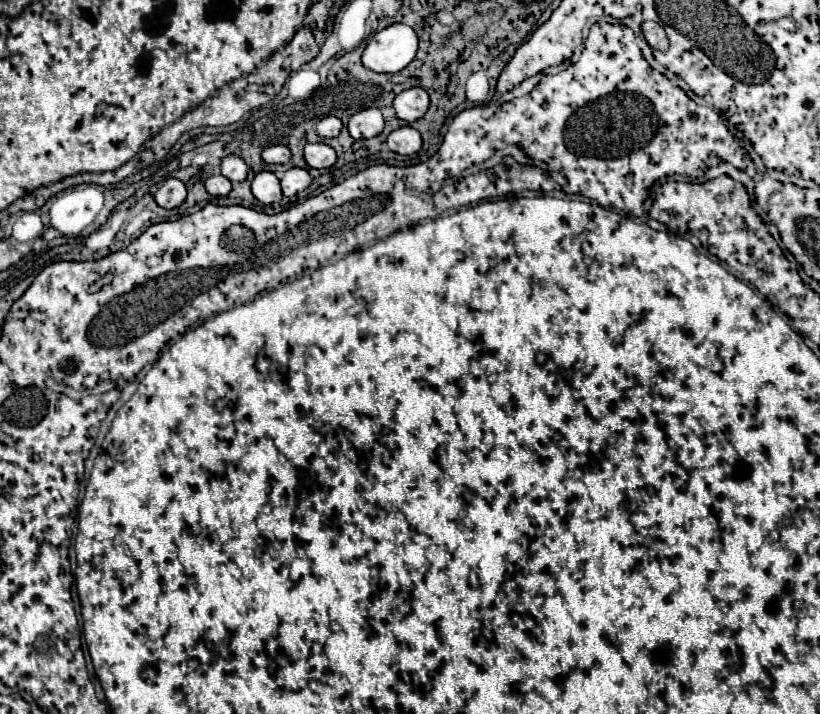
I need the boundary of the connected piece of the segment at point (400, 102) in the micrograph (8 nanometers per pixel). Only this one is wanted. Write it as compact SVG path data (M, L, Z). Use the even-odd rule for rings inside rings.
M423 88L403 90L399 96L395 96L393 108L395 108L397 118L411 124L425 116L425 112L429 108L429 94Z

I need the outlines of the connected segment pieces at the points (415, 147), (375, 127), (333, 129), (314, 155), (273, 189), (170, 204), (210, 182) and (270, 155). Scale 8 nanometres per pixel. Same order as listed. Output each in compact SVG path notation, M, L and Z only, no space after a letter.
M403 126L399 130L393 130L387 138L387 144L393 152L397 154L405 154L405 156L411 156L415 152L421 150L421 134L411 128L411 126Z
M367 108L363 112L357 112L351 120L349 120L349 134L355 138L355 140L361 140L361 138L373 138L377 134L381 134L383 130L383 116L381 116L381 110L379 108Z
M325 116L323 120L319 120L317 122L317 126L315 126L315 130L317 130L317 134L321 136L321 138L335 138L339 132L341 132L341 120L339 118L335 118L335 116Z
M317 142L317 144L307 144L305 146L305 160L311 168L325 170L325 168L331 168L335 164L337 154L331 146L327 146L323 142Z
M259 172L259 174L253 178L251 190L253 190L253 196L255 196L261 204L273 204L273 202L279 202L279 200L283 198L279 180L277 180L277 176L275 176L273 172Z
M167 178L155 192L155 202L161 206L161 208L177 208L179 204L185 202L185 196L187 196L187 190L185 190L185 184L177 178Z
M211 176L205 180L205 188L211 196L227 196L231 192L231 182L225 176Z
M269 146L263 150L263 160L267 164L287 164L291 158L291 152L287 146Z

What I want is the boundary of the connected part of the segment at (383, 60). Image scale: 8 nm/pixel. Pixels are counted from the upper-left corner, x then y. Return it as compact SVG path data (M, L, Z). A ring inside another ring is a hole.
M391 24L377 32L363 50L363 66L373 72L401 72L417 54L417 34L407 24Z

